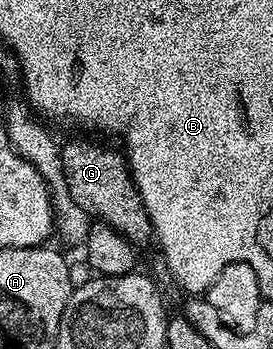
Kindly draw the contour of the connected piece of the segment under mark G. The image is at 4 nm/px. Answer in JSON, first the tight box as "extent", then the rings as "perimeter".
{"extent":[60,138,155,249],"perimeter":[[[96,138],[69,139],[60,144],[63,173],[70,190],[71,199],[75,201],[90,220],[111,225],[113,229],[131,245],[144,249],[148,243],[154,242],[155,236],[151,217],[147,217],[147,209],[143,205],[143,197],[139,197],[139,189],[129,171],[129,161],[120,150],[108,147],[105,143],[96,143]]]}

